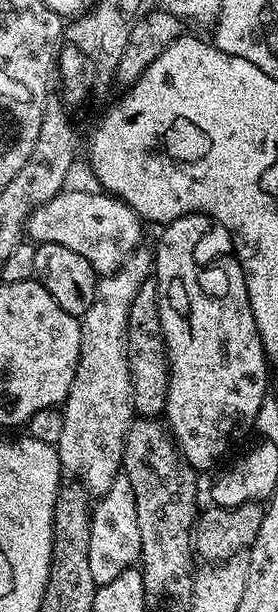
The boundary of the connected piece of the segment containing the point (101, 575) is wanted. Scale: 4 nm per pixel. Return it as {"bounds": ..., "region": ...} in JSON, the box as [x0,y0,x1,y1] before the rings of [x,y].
{"bounds":[90,476,142,587],"region":[[[119,476],[110,483],[110,491],[106,491],[95,502],[91,512],[90,523],[90,575],[97,587],[113,582],[122,575],[122,571],[133,568],[140,561],[140,548],[142,547],[142,534],[138,532],[138,503],[134,503],[134,490],[130,488],[130,479]]]}

